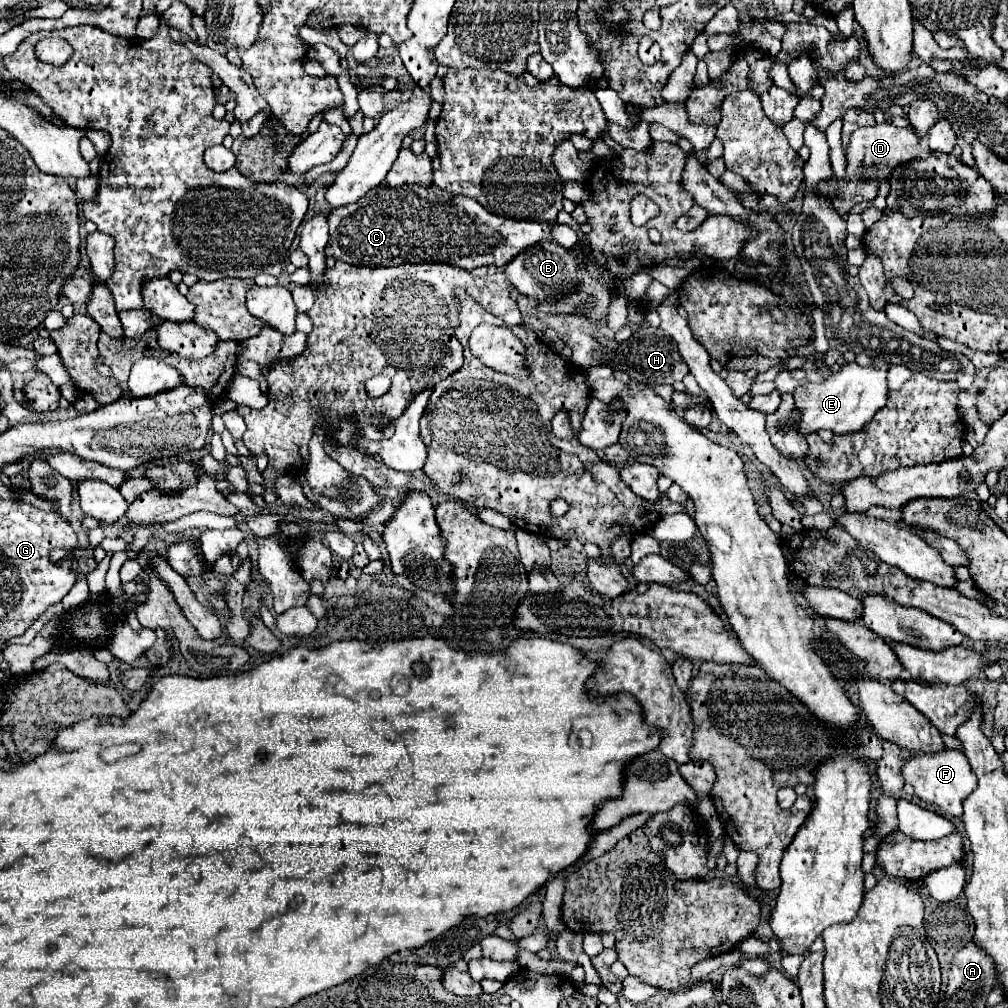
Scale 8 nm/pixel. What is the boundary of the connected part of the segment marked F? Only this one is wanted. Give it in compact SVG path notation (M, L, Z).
M940 749L936 753L916 753L912 759L904 763L904 781L914 787L914 793L928 801L934 803L942 809L946 815L962 815L962 803L964 799L976 789L976 775L972 773L972 767L968 765L968 759L962 751L958 749Z

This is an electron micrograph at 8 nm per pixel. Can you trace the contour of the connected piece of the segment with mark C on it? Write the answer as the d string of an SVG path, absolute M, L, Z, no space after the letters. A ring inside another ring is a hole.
M410 147L402 149L396 165L388 171L386 179L362 197L362 205L352 209L352 223L328 223L330 225L330 241L326 245L326 255L352 263L352 265L402 265L402 263L420 263L420 261L440 261L454 267L462 267L472 271L482 265L502 267L510 263L520 251L530 245L540 243L542 239L550 239L550 225L538 221L518 221L506 219L486 211L476 199L468 199L462 195L452 195L442 191L432 183L432 159L428 153L412 153Z

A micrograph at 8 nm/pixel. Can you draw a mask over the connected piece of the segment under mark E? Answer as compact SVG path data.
M876 359L870 367L844 363L838 373L822 383L800 383L794 391L796 411L800 415L796 421L796 433L802 437L818 433L820 429L830 429L834 435L858 433L888 401L886 371L888 363L882 359Z

